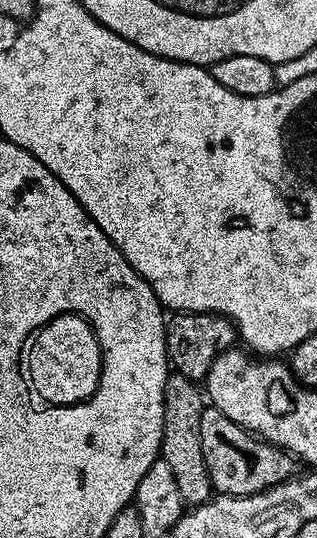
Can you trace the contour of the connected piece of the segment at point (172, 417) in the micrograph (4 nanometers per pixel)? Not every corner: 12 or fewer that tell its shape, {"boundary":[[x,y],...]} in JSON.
{"boundary":[[169,374],[160,455],[189,508],[214,495],[202,457],[205,396]]}

